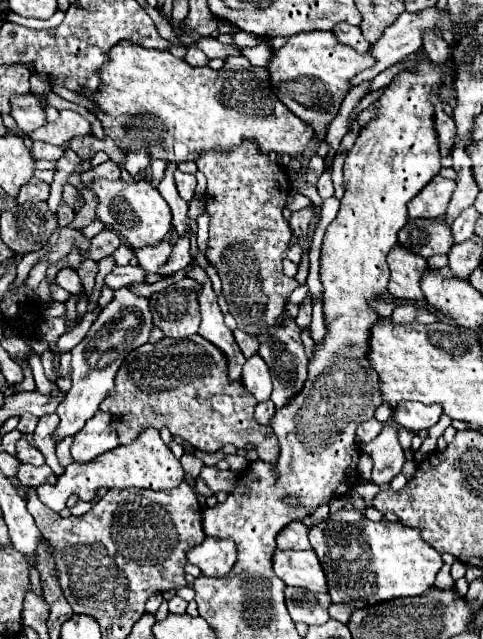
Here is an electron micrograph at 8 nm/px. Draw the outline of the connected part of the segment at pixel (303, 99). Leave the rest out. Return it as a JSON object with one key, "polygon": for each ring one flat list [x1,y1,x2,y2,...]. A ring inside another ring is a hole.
{"polygon":[[304,31,290,37,284,47,276,49,268,71,276,97,304,123,314,127,316,139,322,143,330,121,338,115,340,103,352,87,350,81,374,63,376,59,372,59,372,55,352,51,352,47,338,43,332,31]]}

